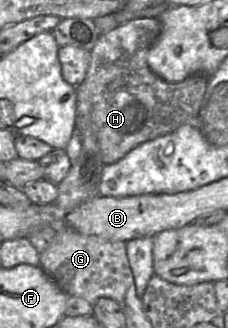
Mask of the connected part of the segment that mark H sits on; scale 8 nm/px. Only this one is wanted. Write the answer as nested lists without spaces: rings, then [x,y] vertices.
[[[136,18],[101,34],[90,51],[91,61],[85,79],[76,87],[75,129],[81,137],[85,130],[96,133],[104,164],[116,163],[138,145],[174,132],[194,118],[200,109],[207,89],[207,76],[194,74],[181,82],[168,82],[152,72],[147,64],[147,54],[161,30],[157,18]]]

